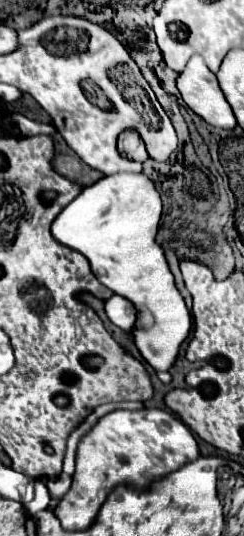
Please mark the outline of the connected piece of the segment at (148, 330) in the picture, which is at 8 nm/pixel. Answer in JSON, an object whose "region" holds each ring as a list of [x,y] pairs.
{"region":[[[119,172],[87,186],[51,226],[55,240],[71,246],[89,260],[101,284],[133,302],[137,312],[147,310],[153,316],[139,318],[133,336],[141,356],[157,372],[173,366],[179,346],[191,330],[191,316],[185,300],[175,286],[163,248],[155,242],[161,214],[163,202],[155,182],[145,174]]]}

